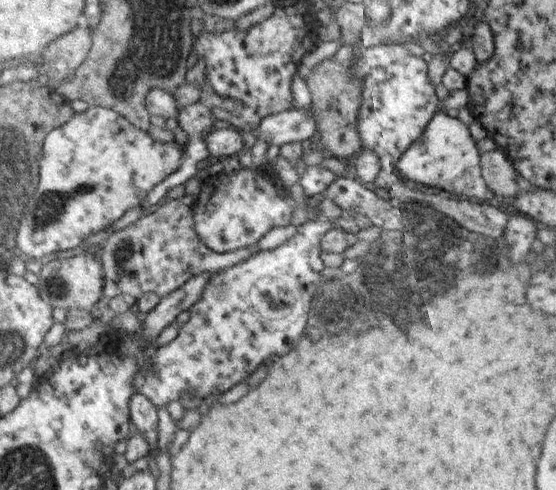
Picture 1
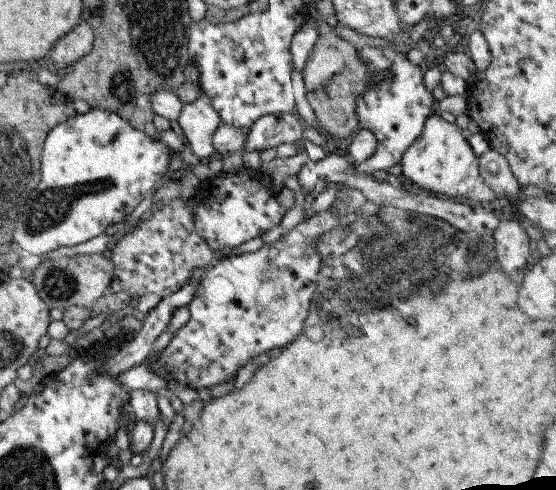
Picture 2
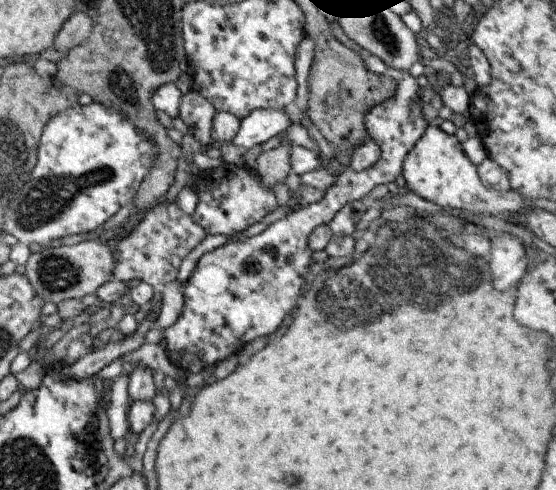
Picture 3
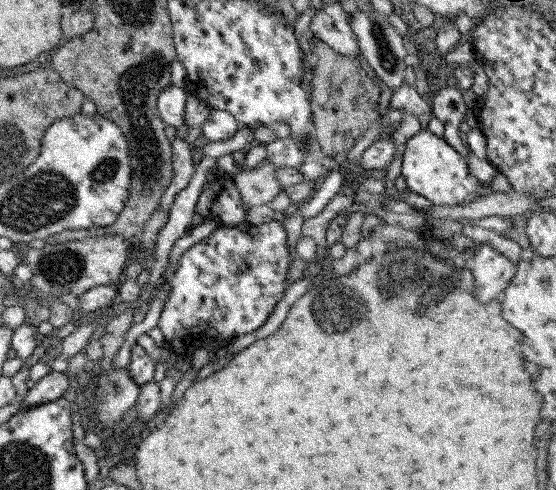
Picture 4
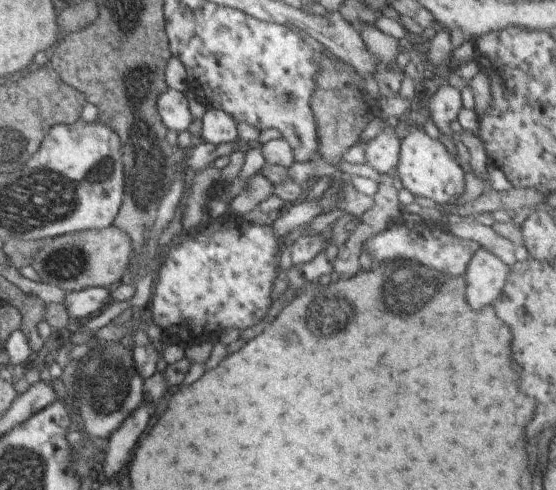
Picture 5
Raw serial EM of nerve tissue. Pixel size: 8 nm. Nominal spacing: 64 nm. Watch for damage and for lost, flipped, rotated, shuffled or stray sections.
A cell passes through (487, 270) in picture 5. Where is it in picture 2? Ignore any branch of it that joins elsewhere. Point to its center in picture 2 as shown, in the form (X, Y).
(511, 242)

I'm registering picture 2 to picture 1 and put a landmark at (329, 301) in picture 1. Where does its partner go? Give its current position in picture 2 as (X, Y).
(330, 299)

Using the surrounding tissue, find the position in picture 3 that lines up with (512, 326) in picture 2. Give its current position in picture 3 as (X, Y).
(515, 336)

